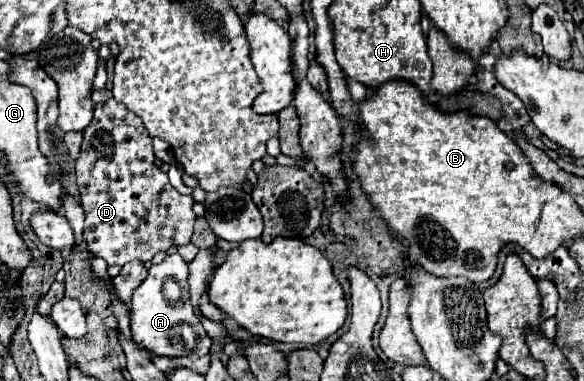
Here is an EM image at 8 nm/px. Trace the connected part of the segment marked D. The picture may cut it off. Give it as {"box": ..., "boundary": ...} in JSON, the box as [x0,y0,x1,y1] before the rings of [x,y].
{"box":[76,99,196,265],"boundary":[[[108,99],[94,107],[94,119],[82,131],[82,135],[84,141],[80,157],[76,159],[76,181],[80,189],[80,203],[86,213],[84,239],[90,247],[90,253],[102,257],[108,265],[126,265],[134,259],[148,263],[158,251],[190,243],[192,227],[196,221],[196,215],[192,211],[194,199],[190,195],[178,193],[170,185],[168,175],[160,167],[156,167],[152,139],[150,135],[146,135],[142,119],[122,107],[122,103]]]}

